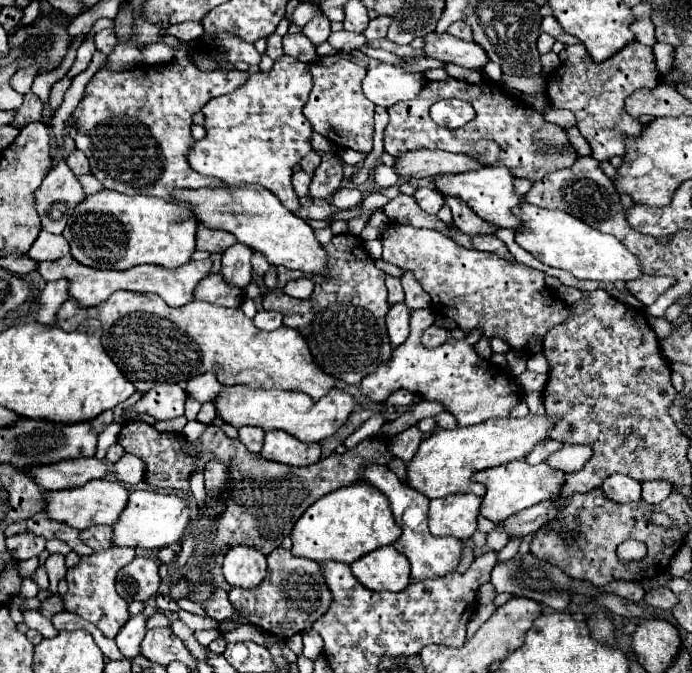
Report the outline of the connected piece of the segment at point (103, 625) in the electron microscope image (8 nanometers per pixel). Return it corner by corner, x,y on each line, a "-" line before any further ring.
110,547
108,551
98,551
90,557
82,557
80,565
74,569
68,569
66,573
68,591
62,597
66,611
84,617
86,621
94,623
108,639
114,639
118,631
126,625
126,621
130,619
128,603
116,593
114,581
116,581
116,573
124,565
128,565
134,557
136,557
134,549
130,547

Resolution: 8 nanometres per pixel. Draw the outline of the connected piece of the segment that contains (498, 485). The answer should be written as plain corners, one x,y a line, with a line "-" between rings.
512,461
512,463
500,465
500,467
478,471
472,477
472,481
478,481
486,487
486,495
480,505
480,515
484,515
486,519
490,519
494,523
500,523
504,519
508,519
508,515
528,509
540,501
556,499
560,493
560,487
564,483
564,473
552,471
552,467
548,467
546,463
540,463
534,467
534,465
528,465
526,461

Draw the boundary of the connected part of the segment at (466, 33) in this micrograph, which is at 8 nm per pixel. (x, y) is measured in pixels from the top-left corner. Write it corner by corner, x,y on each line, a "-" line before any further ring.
452,23
450,27
448,27
448,33
450,35
454,35
454,37
458,37
458,39
462,39
462,41
472,41
472,29
468,27
468,23

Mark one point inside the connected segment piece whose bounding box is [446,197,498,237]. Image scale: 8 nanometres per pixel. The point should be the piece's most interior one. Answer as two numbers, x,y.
465,219

